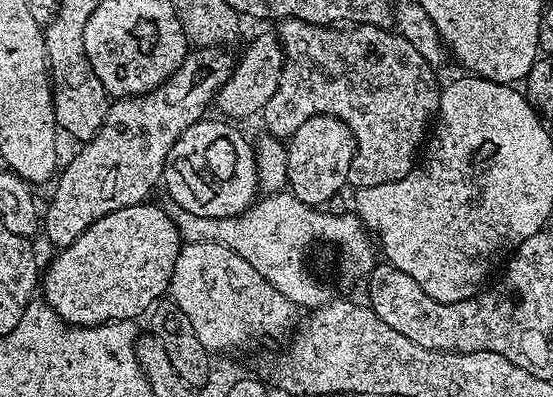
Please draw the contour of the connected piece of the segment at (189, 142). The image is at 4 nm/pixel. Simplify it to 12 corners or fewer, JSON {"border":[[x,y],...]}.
{"border":[[226,119],[192,123],[162,172],[177,208],[255,204],[255,146]]}

